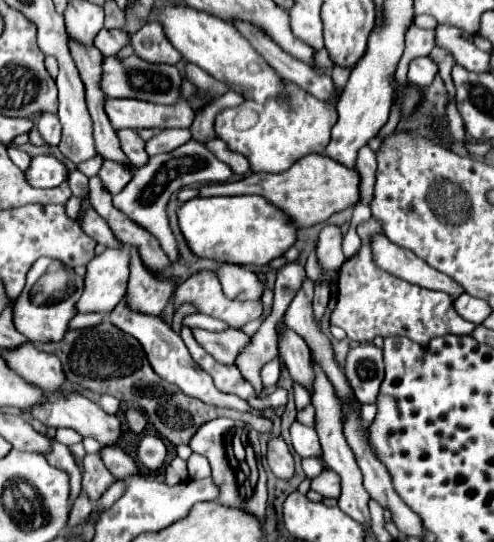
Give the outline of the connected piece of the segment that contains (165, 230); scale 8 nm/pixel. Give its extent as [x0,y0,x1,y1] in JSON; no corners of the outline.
[113,140,235,260]

